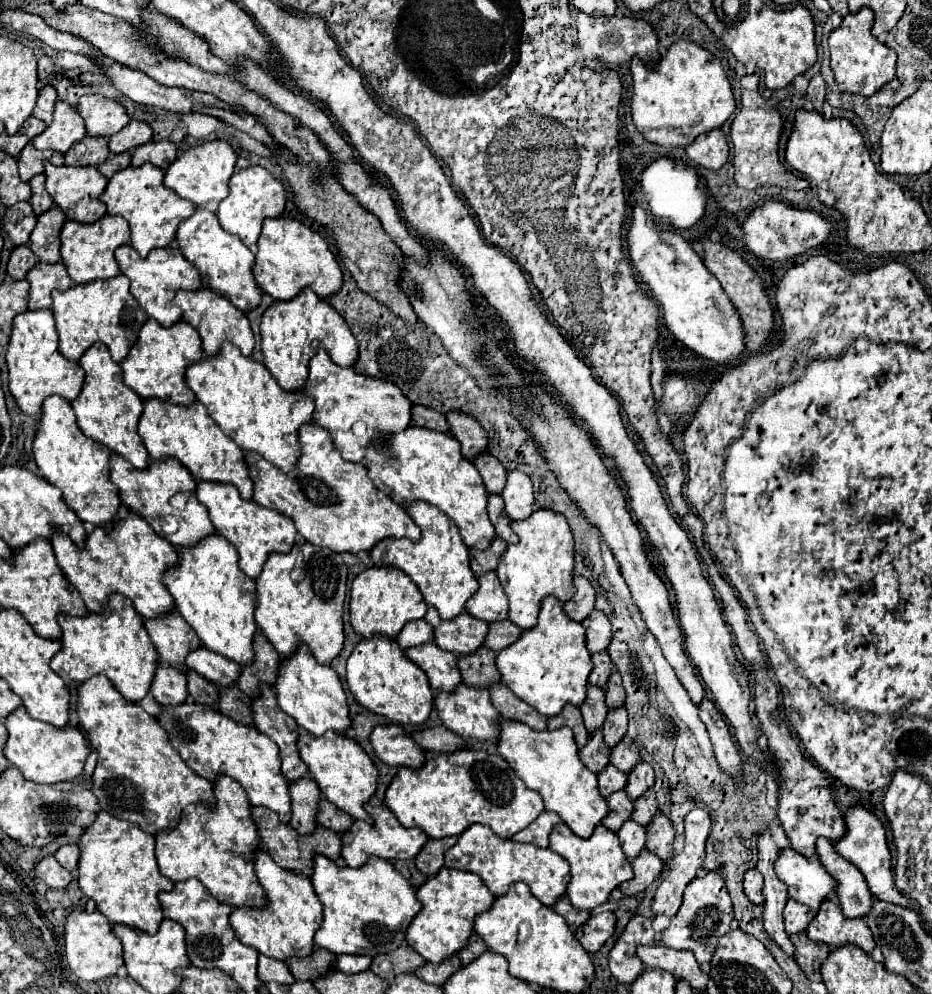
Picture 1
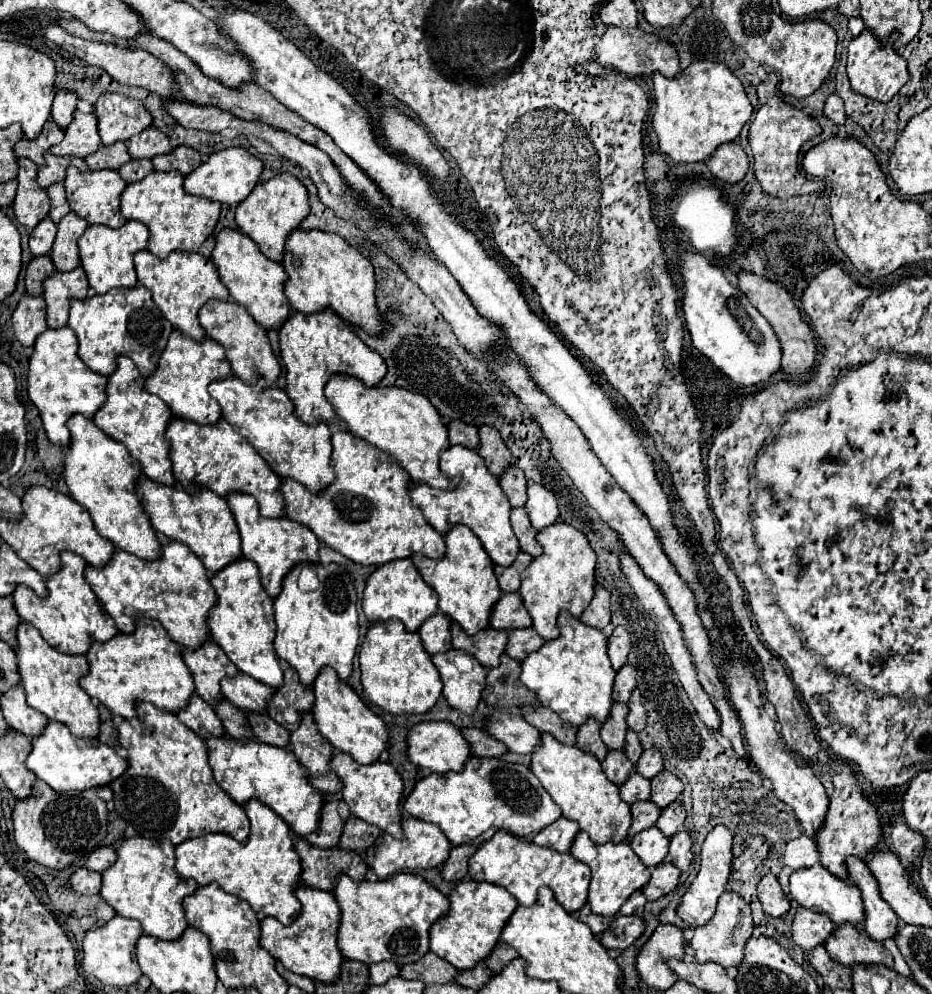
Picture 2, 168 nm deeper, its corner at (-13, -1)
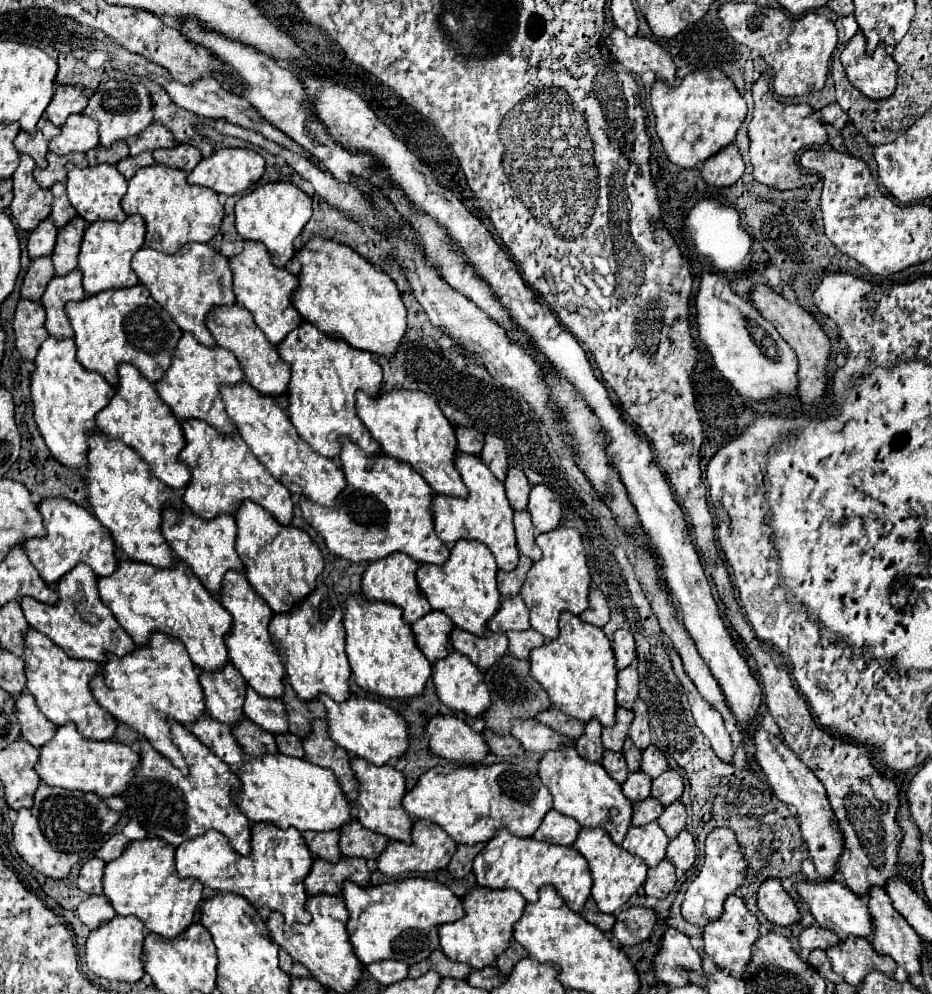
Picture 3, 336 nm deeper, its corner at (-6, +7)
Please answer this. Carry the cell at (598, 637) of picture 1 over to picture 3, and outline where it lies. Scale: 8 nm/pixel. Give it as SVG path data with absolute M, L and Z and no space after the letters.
M618 629L612 639L612 649L616 657L616 667L624 669L628 667L636 657L634 657L634 637L626 629Z

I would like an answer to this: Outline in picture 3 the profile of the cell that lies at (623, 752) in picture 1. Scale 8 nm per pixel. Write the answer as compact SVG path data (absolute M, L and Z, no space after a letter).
M650 745L650 747L646 747L642 751L642 765L640 765L640 769L646 775L650 775L650 777L658 777L660 773L664 773L668 769L668 763L666 763L664 755L654 745Z

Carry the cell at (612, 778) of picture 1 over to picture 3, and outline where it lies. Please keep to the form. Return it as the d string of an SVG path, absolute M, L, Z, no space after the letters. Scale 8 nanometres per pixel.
M642 771L630 773L628 779L622 783L622 793L624 797L628 797L630 801L642 801L646 797L650 797L650 777Z

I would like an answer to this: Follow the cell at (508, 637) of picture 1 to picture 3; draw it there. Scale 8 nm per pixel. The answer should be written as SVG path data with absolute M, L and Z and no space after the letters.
M526 629L526 631L510 631L506 633L508 635L508 653L512 657L518 657L518 659L526 659L530 649L534 647L540 647L546 643L546 637L540 635L538 631L534 629Z

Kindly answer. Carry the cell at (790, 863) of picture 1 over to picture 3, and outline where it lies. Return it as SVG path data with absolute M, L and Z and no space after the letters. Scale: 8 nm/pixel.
M824 879L824 881L798 881L796 883L796 891L802 897L802 901L810 907L810 913L814 915L814 919L834 931L838 935L840 941L844 941L846 937L854 935L854 937L870 937L872 933L872 919L870 919L870 911L866 907L866 899L860 899L858 895L854 895L846 885L834 881L834 879Z

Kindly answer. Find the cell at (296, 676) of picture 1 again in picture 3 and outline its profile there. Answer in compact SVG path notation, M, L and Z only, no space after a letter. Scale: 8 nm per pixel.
M320 695L318 699L326 707L326 723L328 723L328 733L332 741L344 747L350 755L362 757L374 765L384 765L388 763L388 759L392 757L398 759L406 751L408 747L406 721L384 703L372 701L366 697L356 697L356 695L350 695L342 703L336 703L328 695Z

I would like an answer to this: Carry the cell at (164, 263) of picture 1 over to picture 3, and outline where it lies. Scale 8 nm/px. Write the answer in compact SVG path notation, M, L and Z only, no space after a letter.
M186 243L174 255L152 251L142 247L132 257L132 269L136 271L140 285L144 285L154 301L166 309L182 331L192 333L202 345L214 347L210 331L206 329L206 313L214 305L234 305L236 297L232 293L232 273L228 267L228 257L220 255L204 243Z

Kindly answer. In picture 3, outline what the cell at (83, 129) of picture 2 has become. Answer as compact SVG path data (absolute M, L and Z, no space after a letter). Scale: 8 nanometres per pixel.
M84 113L70 115L68 121L62 125L62 133L52 137L48 149L56 155L66 155L72 151L86 153L98 145L98 125L94 119L86 117Z

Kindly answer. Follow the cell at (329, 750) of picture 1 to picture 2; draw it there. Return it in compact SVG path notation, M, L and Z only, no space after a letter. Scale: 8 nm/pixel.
M335 751L333 759L331 759L331 769L339 775L339 779L343 781L343 799L347 801L347 805L351 807L351 813L371 825L377 825L381 831L403 839L403 829L401 829L401 795L403 795L403 781L401 775L389 765L389 763L373 763L373 765L359 765L351 755Z

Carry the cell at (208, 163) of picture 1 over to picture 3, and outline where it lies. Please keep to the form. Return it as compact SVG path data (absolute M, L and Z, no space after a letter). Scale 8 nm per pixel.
M226 147L214 151L210 157L204 157L188 175L190 185L200 185L214 189L220 195L236 195L246 191L254 185L264 173L264 157L254 149L240 149L240 147Z

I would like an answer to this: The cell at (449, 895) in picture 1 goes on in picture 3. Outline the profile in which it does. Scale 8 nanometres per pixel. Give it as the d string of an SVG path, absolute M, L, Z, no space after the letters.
M470 887L462 897L464 917L454 923L444 923L436 927L440 935L440 947L446 957L466 963L472 969L482 969L486 965L494 965L494 959L508 947L512 939L512 925L522 915L526 899L516 889L486 889L486 887Z

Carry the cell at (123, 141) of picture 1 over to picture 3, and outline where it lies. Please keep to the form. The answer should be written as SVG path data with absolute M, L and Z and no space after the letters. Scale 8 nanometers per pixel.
M152 123L142 135L130 137L126 139L126 143L130 147L130 155L136 157L142 151L154 151L158 147L174 147L174 137L166 127Z

